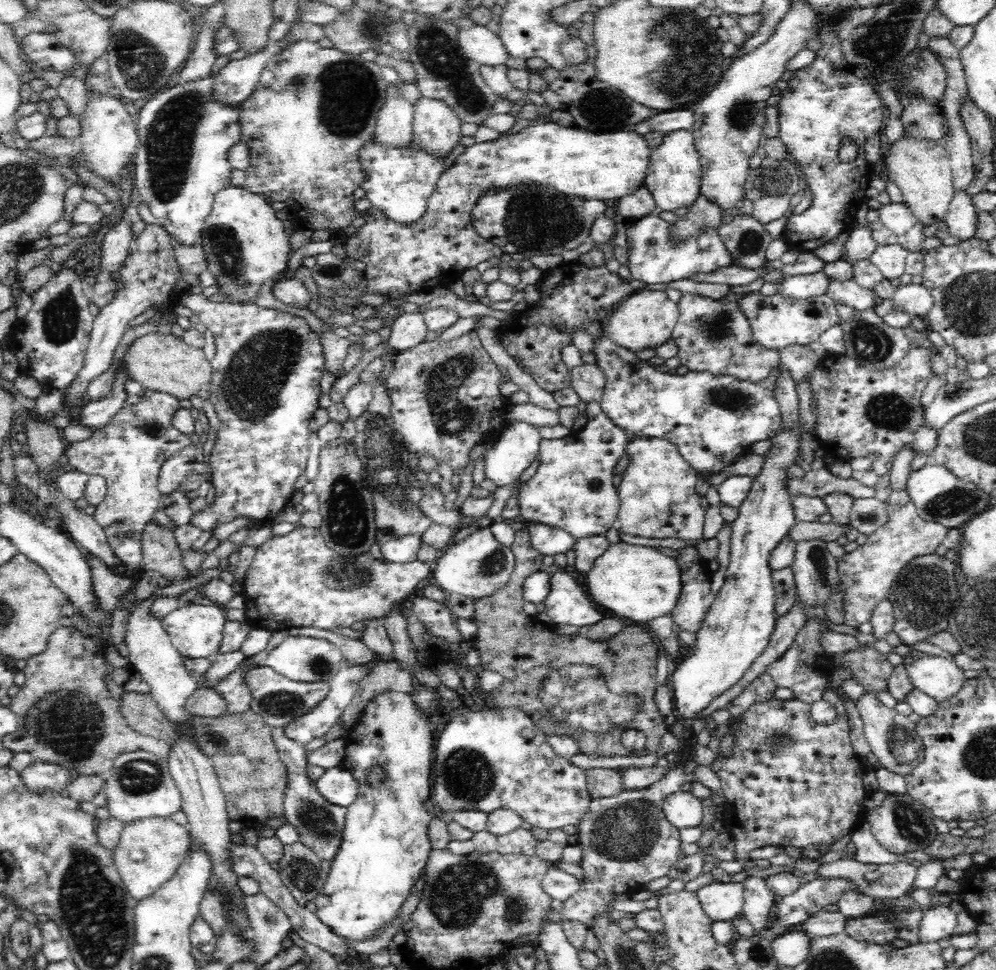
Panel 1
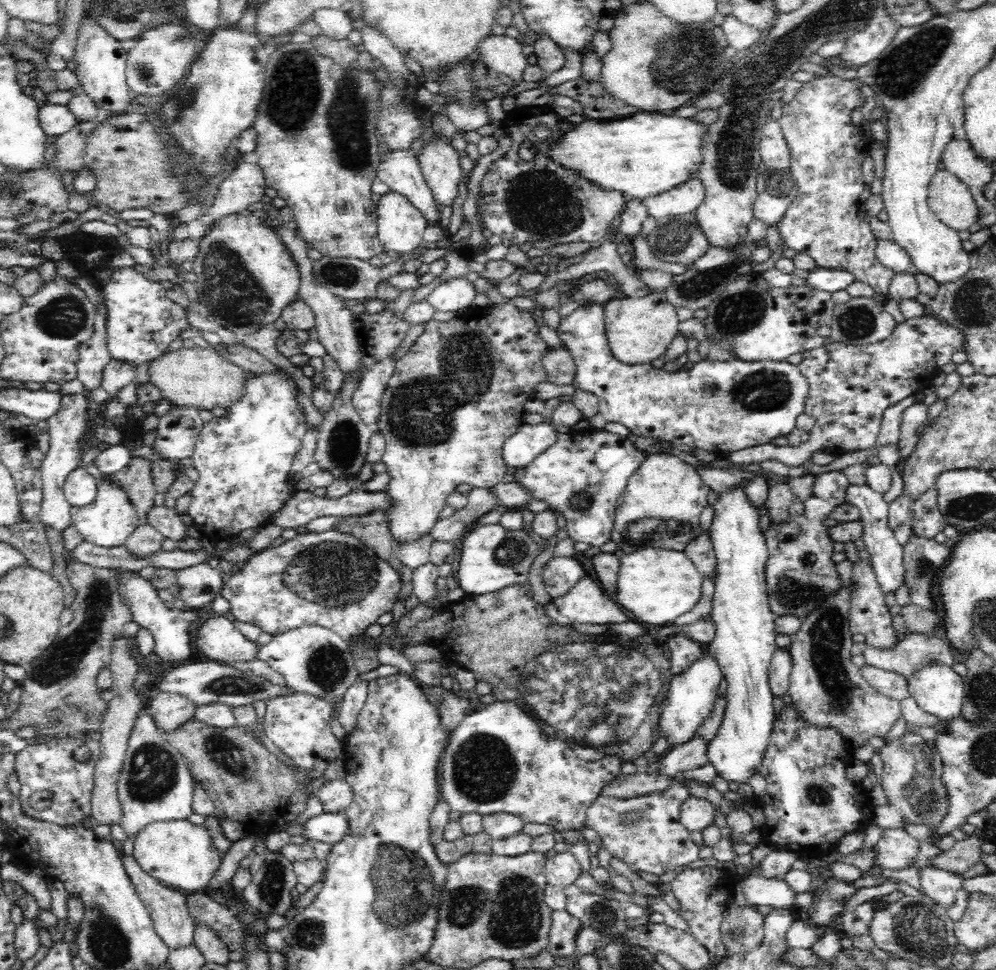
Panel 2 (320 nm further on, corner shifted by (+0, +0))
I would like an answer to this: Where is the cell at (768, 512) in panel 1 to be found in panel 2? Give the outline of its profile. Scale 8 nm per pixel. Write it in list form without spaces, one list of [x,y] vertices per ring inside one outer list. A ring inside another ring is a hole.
[[[707,649],[684,672],[672,678],[666,697],[662,699],[662,713],[658,722],[660,734],[667,738],[669,748],[684,744],[694,737],[694,732],[714,708],[722,678],[724,676],[719,664]]]

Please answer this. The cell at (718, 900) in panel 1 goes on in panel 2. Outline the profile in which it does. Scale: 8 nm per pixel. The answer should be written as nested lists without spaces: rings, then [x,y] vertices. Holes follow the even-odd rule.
[[[753,873],[742,877],[737,887],[742,887],[748,905],[796,907],[796,893],[782,878],[762,878]]]

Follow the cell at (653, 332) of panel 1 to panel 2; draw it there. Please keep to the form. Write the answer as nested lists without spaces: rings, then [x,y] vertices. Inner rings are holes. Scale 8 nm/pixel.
[[[654,291],[644,298],[622,296],[604,305],[606,337],[614,358],[628,365],[651,363],[668,350],[679,333],[680,322],[676,308],[667,301],[664,291]]]

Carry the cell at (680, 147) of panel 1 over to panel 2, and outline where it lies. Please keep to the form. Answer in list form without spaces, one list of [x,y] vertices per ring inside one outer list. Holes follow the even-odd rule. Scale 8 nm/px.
[[[697,176],[662,192],[662,194],[646,197],[641,201],[646,205],[649,216],[660,219],[668,215],[695,212],[704,197],[704,185]]]

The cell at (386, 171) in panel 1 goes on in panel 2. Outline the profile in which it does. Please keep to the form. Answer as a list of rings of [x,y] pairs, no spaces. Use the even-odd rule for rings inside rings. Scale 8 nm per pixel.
[[[390,191],[382,195],[377,213],[378,238],[387,253],[410,254],[424,243],[422,234],[429,224],[403,194]]]

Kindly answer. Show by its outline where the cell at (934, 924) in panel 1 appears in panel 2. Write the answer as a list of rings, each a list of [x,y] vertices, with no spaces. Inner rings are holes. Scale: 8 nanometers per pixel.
[[[933,866],[921,870],[922,874],[918,875],[917,882],[922,884],[925,896],[948,910],[948,907],[954,904],[954,895],[962,888],[965,876],[957,876]]]

